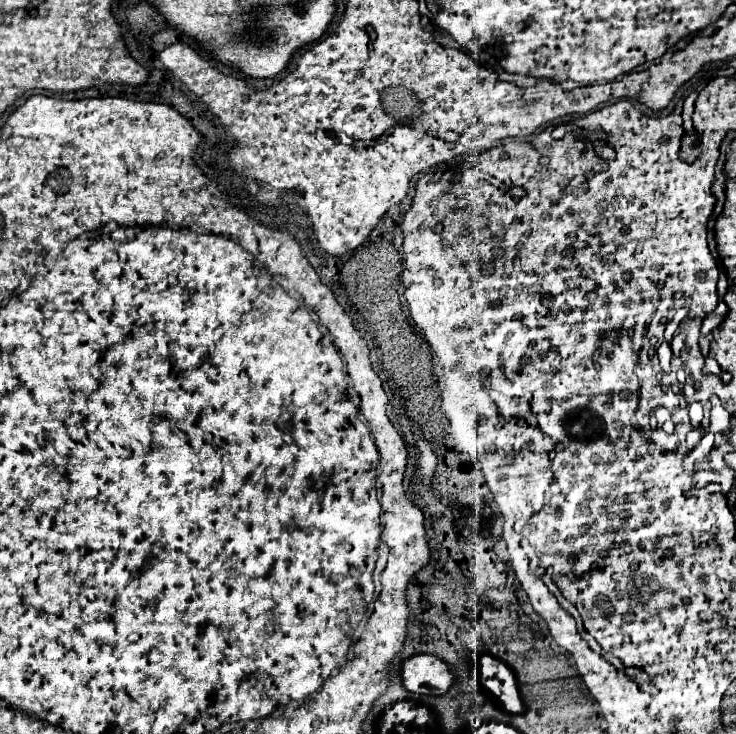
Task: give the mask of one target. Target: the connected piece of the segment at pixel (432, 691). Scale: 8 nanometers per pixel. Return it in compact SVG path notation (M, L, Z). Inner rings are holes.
M418 654L404 662L402 680L404 688L414 694L442 696L454 686L456 676L450 664L440 660L438 656Z

